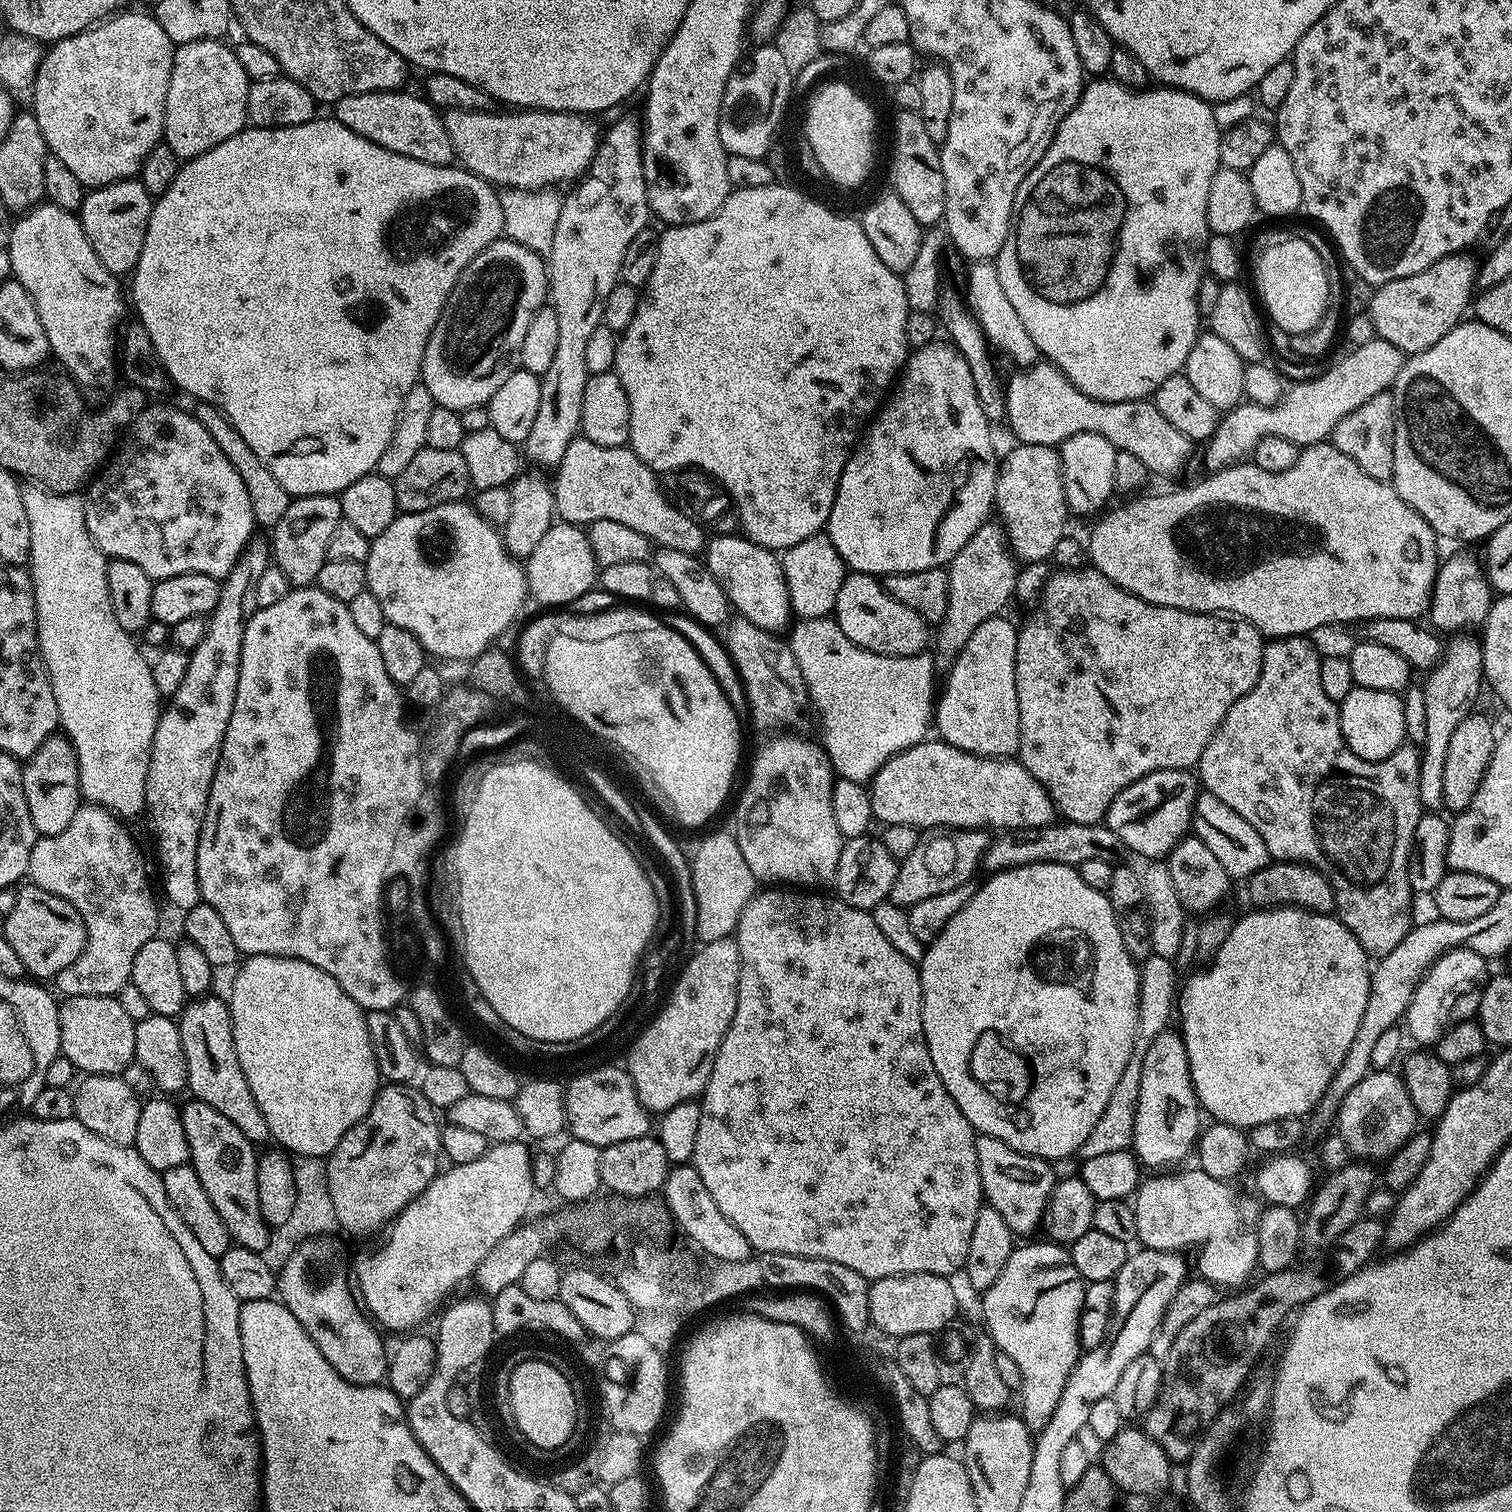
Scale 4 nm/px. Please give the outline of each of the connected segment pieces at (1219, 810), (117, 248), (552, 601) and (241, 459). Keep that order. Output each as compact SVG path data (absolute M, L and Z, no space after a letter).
M1200 790L1197 791L1196 801L1192 807L1191 831L1212 853L1218 857L1222 870L1232 877L1233 881L1244 882L1249 876L1253 876L1258 870L1262 870L1270 862L1266 842L1262 842L1262 834L1246 822L1246 818L1241 818L1226 802L1221 802L1214 798L1214 794Z
M138 178L93 188L84 197L78 213L82 230L90 246L94 246L98 262L118 278L127 277L135 269L146 240L146 226L150 222L153 203L154 198Z
M553 523L552 528L546 530L545 536L539 540L534 554L527 556L524 577L528 580L529 597L533 601L536 599L540 604L548 604L544 606L568 606L564 604L572 604L575 600L582 599L598 584L598 565L594 558L594 550L588 541L587 531L578 524Z
M197 403L195 407L194 414L198 418L198 422L202 422L202 426L206 426L206 430L210 433L210 438L214 438L214 442L218 442L218 450L222 450L222 454L226 454L230 466L234 466L234 470L238 470L238 478L242 478L242 486L246 486L246 494L250 494L250 510L254 510L257 525L265 530L275 528L278 522L282 522L282 514L286 514L286 510L293 501L286 486L282 486L282 482L278 482L278 478L274 478L274 474L270 474L270 470L266 470L266 462L262 462L262 458L258 458L258 454L254 454L254 450L250 450L250 446L246 446L246 438L242 438L242 434L238 434L238 430L234 430L232 423L222 414L216 404Z

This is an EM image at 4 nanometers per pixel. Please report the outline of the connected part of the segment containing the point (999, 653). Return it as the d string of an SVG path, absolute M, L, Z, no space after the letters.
M1003 615L990 618L970 634L970 642L957 654L956 661L947 669L948 681L944 693L939 693L934 704L934 728L939 739L945 740L963 752L975 756L1012 758L1020 751L1020 715L1018 714L1018 690L1016 689L1016 634L1017 625L1004 620Z

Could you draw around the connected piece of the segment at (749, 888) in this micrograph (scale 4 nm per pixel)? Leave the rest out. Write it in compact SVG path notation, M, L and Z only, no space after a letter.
M731 831L712 832L696 848L696 853L690 856L690 871L694 898L697 906L695 938L700 939L701 945L719 940L727 940L735 933L742 910L751 902L758 891L758 881L750 874L750 866L746 866L746 858L742 858L742 850L738 850L738 842Z

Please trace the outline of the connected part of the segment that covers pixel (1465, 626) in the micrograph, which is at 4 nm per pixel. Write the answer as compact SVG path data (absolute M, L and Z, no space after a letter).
M1456 552L1453 556L1444 556L1439 568L1436 569L1436 582L1432 587L1432 601L1428 604L1426 613L1431 627L1437 633L1460 634L1465 630L1472 630L1472 627L1483 625L1484 620L1488 617L1488 611L1492 609L1494 593L1491 584L1488 583L1487 575L1484 571L1484 565L1481 557L1472 552Z

